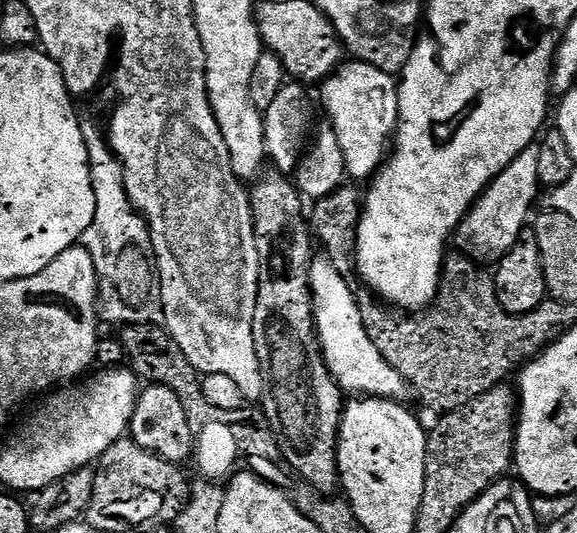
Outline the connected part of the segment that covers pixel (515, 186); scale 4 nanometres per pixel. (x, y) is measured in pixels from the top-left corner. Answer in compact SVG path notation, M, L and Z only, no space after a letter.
M531 148L520 152L500 176L496 176L479 198L475 198L474 206L466 214L452 239L463 255L475 264L491 262L497 264L517 244L523 231L527 229L531 217L530 205L534 197L540 193L538 185L538 152Z

